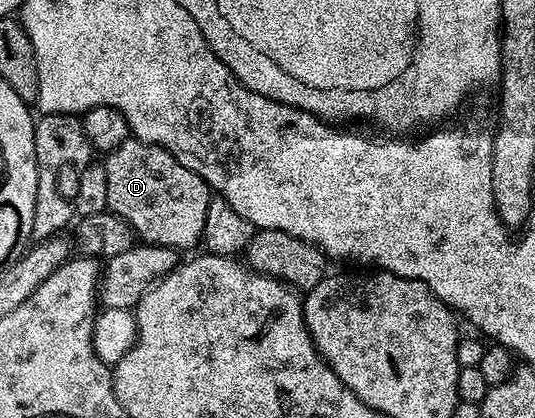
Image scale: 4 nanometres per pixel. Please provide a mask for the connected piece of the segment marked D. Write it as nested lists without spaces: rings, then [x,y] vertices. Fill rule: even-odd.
[[[128,138],[124,145],[109,152],[104,159],[108,173],[108,201],[106,206],[113,215],[124,220],[142,243],[154,243],[158,247],[198,247],[204,233],[204,216],[212,198],[210,186],[192,169],[180,165],[172,153],[155,143],[141,143],[136,138]]]

